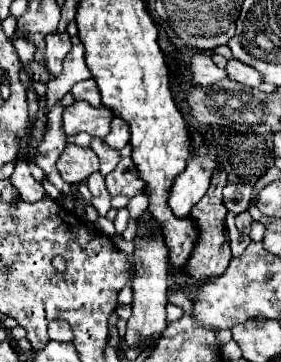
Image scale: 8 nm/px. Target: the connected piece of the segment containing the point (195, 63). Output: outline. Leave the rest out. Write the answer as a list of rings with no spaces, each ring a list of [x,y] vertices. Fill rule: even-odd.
[[[195,53],[191,57],[191,61],[187,63],[187,67],[189,67],[195,83],[201,85],[201,87],[213,87],[217,81],[221,81],[221,79],[227,77],[225,69],[219,69],[211,61],[211,57],[209,55],[203,55],[203,53]]]

